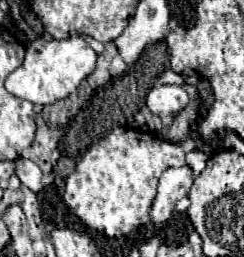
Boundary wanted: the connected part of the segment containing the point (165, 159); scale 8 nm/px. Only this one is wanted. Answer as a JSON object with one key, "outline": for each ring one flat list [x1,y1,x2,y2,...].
{"outline":[[116,127,78,159,74,171,66,179,64,203,86,227,118,239,150,221,150,207,156,197,160,175,168,167,182,165,184,149,178,143]]}

